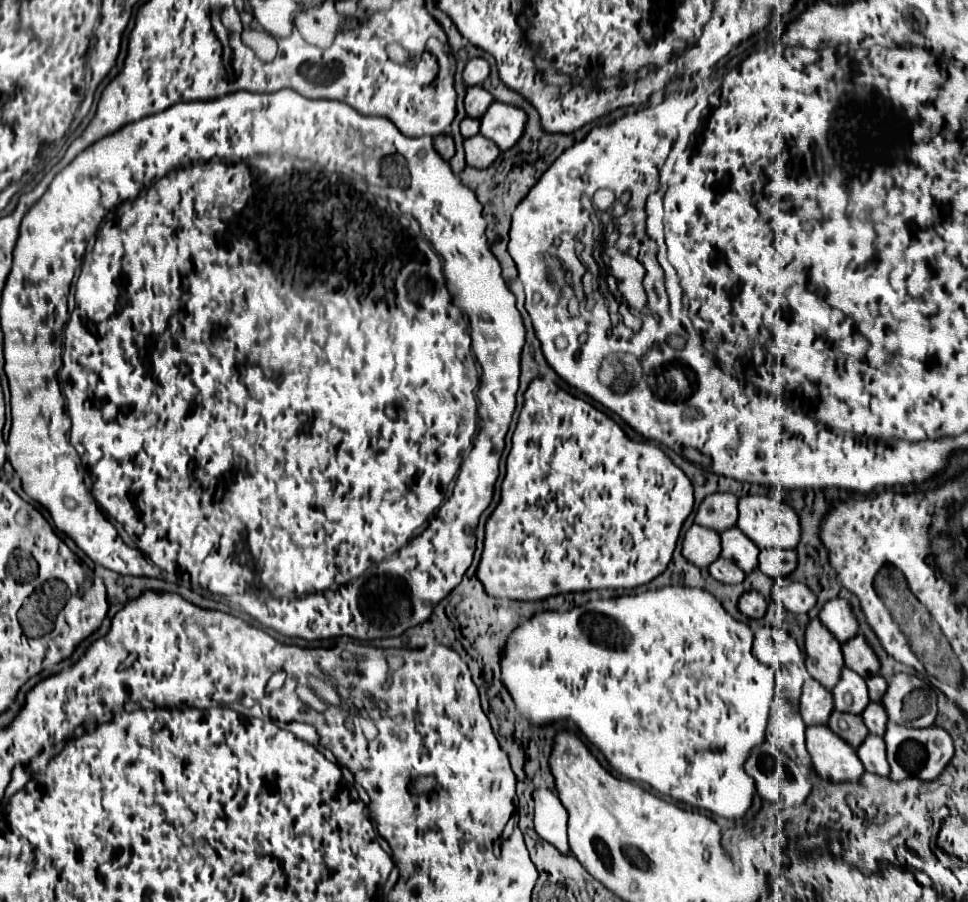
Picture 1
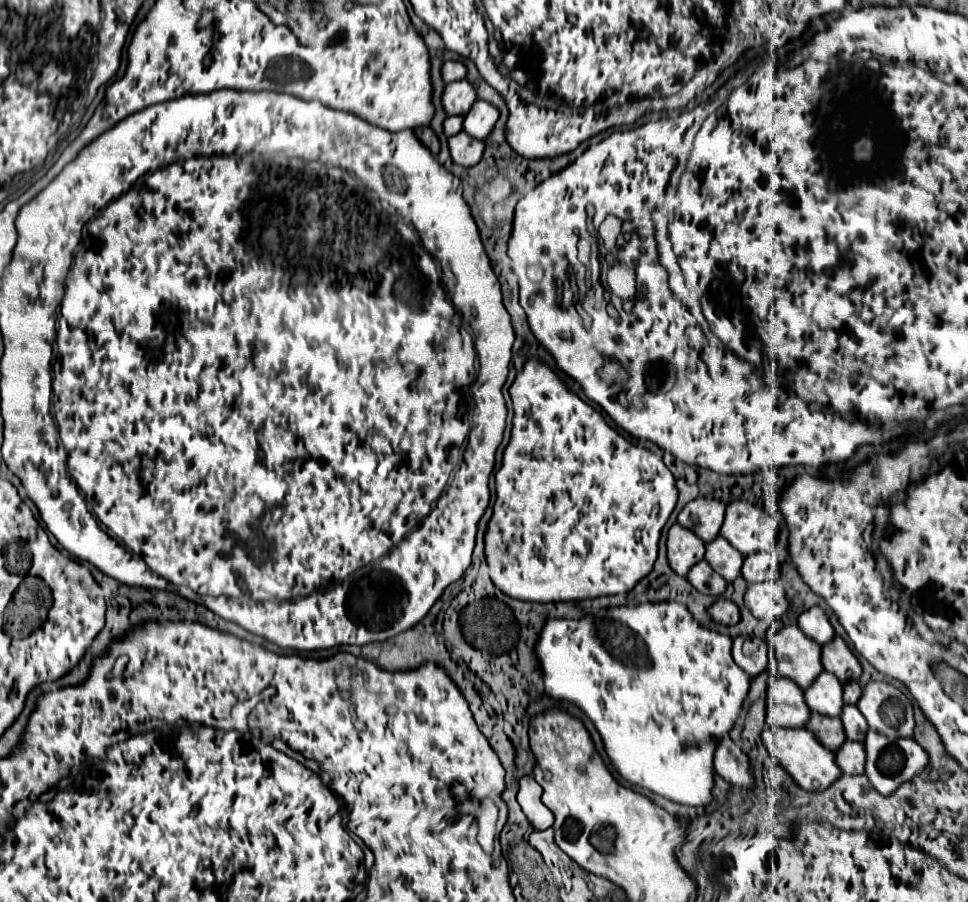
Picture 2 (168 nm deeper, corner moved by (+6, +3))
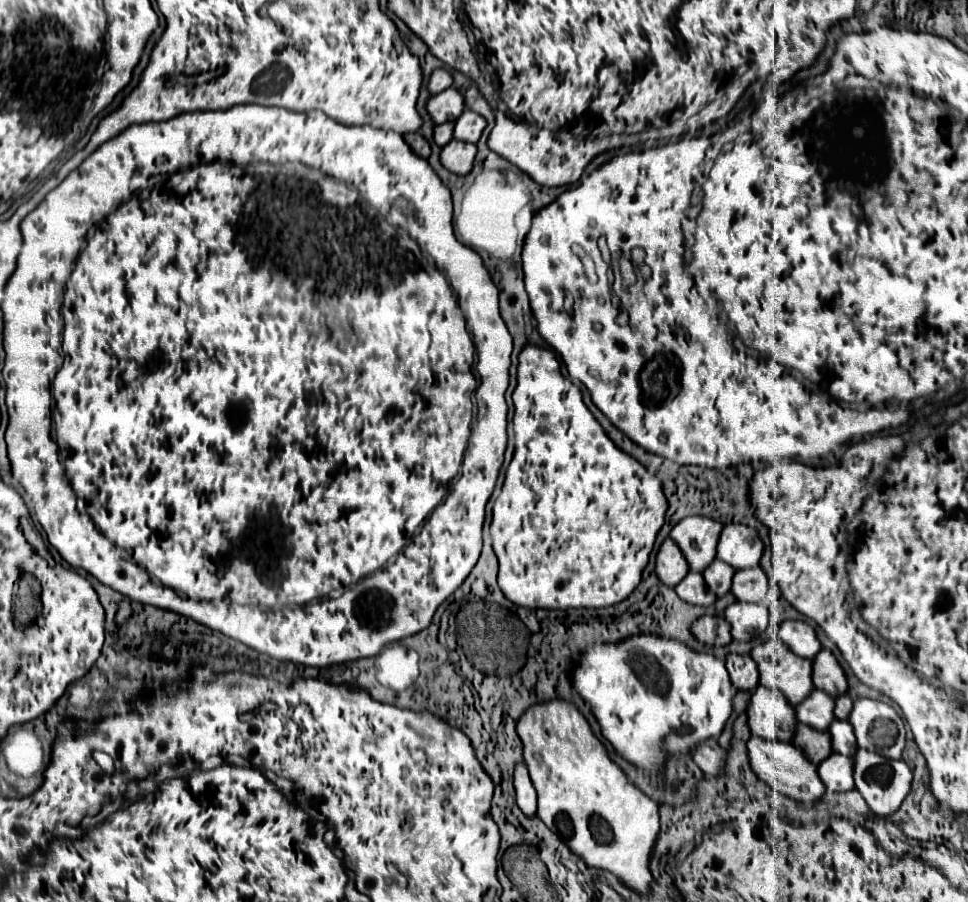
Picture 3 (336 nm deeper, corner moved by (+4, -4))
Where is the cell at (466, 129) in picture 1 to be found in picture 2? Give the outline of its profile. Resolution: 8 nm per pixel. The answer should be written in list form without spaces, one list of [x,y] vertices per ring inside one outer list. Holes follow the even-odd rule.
[[[445,117],[445,121],[443,121],[443,131],[445,131],[447,137],[459,133],[461,129],[463,129],[463,119],[461,119],[461,117]]]

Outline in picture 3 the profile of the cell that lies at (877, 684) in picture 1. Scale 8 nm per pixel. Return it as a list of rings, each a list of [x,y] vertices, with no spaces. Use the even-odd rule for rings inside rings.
[[[843,694],[841,698],[835,700],[835,718],[847,720],[849,714],[851,714],[851,710],[853,710],[853,700],[851,700],[849,694]]]

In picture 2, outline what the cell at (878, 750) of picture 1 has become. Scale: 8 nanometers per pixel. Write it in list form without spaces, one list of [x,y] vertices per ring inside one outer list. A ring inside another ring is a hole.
[[[843,743],[843,747],[835,753],[835,763],[841,769],[841,773],[847,775],[863,775],[863,743]]]

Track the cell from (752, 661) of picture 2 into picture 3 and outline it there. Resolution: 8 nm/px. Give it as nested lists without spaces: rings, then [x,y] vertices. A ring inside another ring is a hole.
[[[727,654],[727,670],[737,690],[755,690],[759,686],[759,670],[749,654]]]

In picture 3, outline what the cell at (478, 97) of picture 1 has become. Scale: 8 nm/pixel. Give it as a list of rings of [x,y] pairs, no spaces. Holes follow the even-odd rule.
[[[447,88],[441,94],[429,98],[427,110],[435,124],[445,124],[445,122],[455,122],[463,114],[465,104],[461,102],[461,94],[457,94],[457,90]]]

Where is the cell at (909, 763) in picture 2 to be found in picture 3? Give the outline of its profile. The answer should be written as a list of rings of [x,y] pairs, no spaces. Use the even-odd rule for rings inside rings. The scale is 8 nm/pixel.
[[[857,750],[857,754],[855,754],[855,788],[861,792],[861,796],[867,800],[869,808],[877,816],[889,816],[901,806],[903,798],[911,790],[911,780],[913,780],[913,770],[903,760],[881,758],[881,754],[877,754],[873,750]]]

